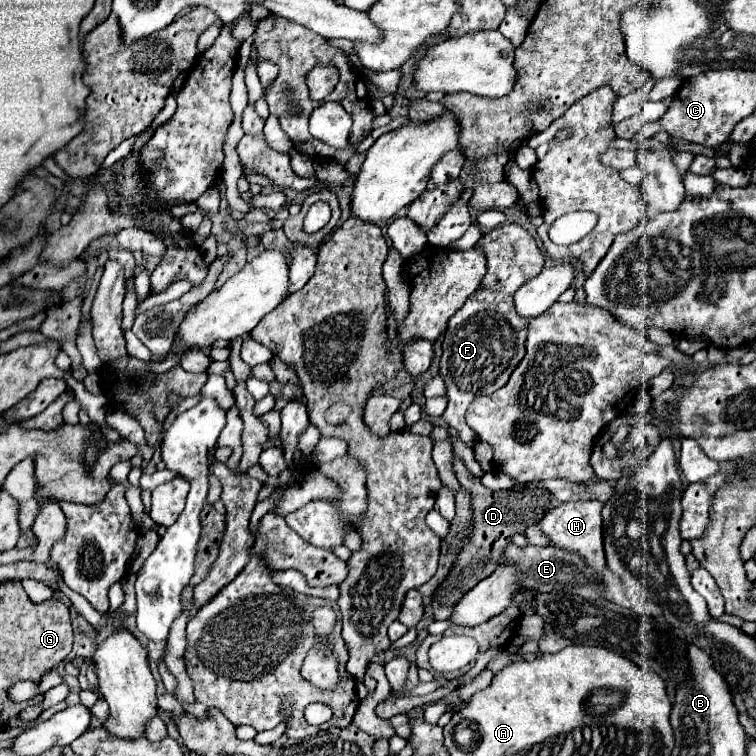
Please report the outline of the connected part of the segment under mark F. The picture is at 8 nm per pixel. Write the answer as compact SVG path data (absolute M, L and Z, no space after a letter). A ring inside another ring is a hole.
M503 224L493 228L477 242L477 246L485 250L487 274L473 296L449 320L449 328L443 336L441 356L441 376L445 380L449 398L443 418L449 426L459 430L461 440L471 448L477 440L475 434L465 426L465 412L477 396L491 394L505 386L511 372L523 360L529 318L517 314L513 296L517 288L535 278L545 264L543 252L539 250L535 238L519 224Z

